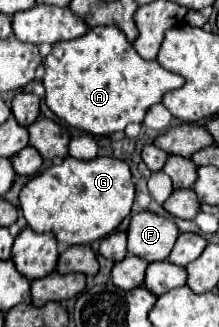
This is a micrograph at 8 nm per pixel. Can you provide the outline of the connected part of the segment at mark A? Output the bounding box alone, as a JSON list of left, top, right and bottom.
[42,27,184,135]

